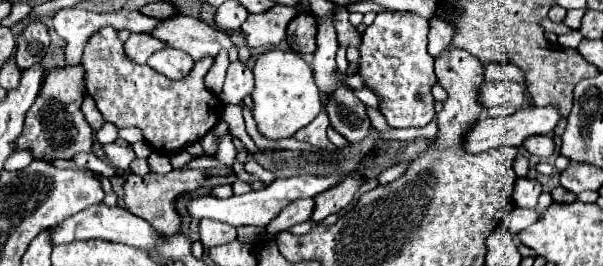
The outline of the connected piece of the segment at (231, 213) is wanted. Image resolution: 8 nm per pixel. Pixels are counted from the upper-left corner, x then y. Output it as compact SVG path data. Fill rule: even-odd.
M300 174L300 176L290 176L290 178L276 178L268 188L264 188L260 192L248 192L244 196L232 196L232 198L220 200L220 198L212 196L212 194L204 194L204 196L190 198L186 202L186 210L188 210L190 218L194 218L194 220L210 218L210 220L232 224L232 226L262 226L264 228L290 202L294 202L298 198L314 198L316 194L328 190L330 184L340 182L344 176L346 174L332 174L328 178L316 178L316 176L310 176L310 174Z

